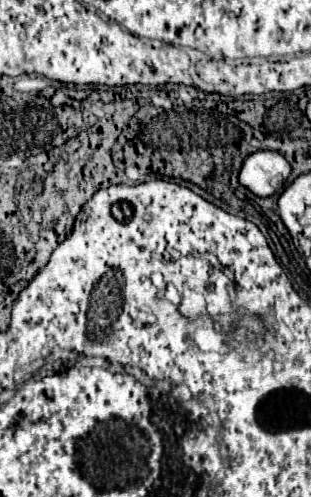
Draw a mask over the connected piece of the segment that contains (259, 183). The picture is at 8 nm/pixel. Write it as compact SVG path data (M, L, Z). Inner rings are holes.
M254 152L244 160L240 170L240 184L256 196L272 196L282 188L290 176L288 160L278 152Z

